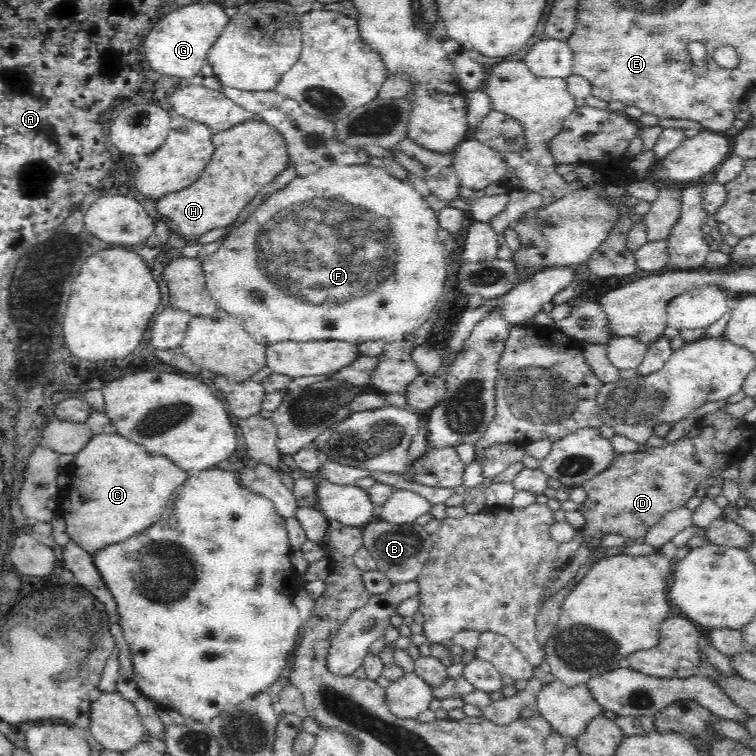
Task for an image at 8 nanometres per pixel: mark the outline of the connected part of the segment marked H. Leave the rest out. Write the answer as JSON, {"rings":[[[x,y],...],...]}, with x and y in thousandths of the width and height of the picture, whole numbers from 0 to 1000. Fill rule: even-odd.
{"rings":[[[324,159],[311,164],[304,172],[283,177],[280,188],[286,193],[286,201],[265,235],[249,249],[217,258],[206,267],[208,280],[224,300],[225,307],[234,307],[249,323],[262,317],[265,312],[282,302],[300,302],[306,298],[339,257],[352,243],[357,243],[384,216],[377,183],[368,175],[365,167],[347,159]]]}

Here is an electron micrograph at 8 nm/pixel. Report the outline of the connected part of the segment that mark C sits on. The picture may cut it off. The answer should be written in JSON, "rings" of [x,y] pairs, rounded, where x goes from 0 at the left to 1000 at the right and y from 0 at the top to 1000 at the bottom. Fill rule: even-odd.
{"rings":[[[156,573],[124,575],[116,589],[99,601],[94,622],[98,635],[103,632],[111,635],[114,640],[107,640],[111,644],[110,652],[99,655],[102,663],[99,671],[85,680],[89,705],[93,714],[118,731],[171,713],[172,709],[196,698],[198,693],[209,690],[214,675],[222,669],[225,653],[238,640],[243,640],[249,630],[245,622],[230,616],[230,612],[220,608],[217,603],[198,603],[190,593],[185,593],[183,587],[172,585]]]}

